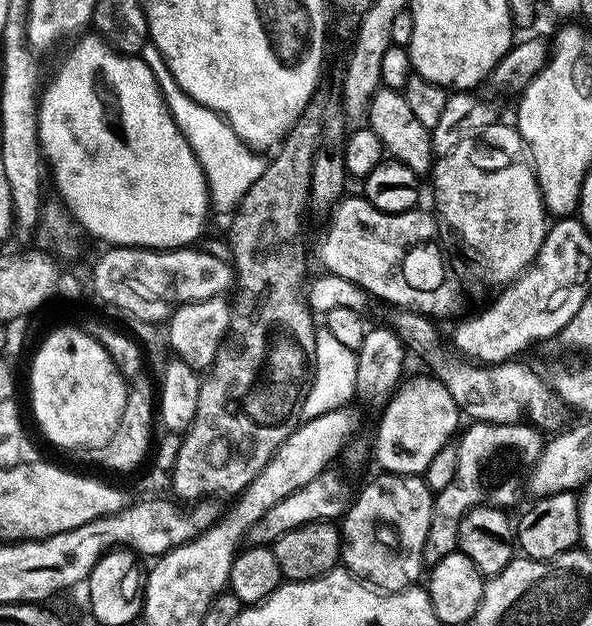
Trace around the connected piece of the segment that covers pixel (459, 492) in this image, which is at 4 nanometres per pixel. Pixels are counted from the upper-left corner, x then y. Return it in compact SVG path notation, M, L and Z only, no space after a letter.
M526 422L516 424L471 423L466 433L461 433L462 440L457 441L458 461L456 462L456 478L444 486L434 497L431 526L428 527L427 538L422 550L422 563L433 566L458 547L458 527L462 515L477 504L487 503L490 487L494 480L503 480L506 485L502 492L510 496L518 488L518 479L533 468L534 461L542 452L544 436L539 429Z

